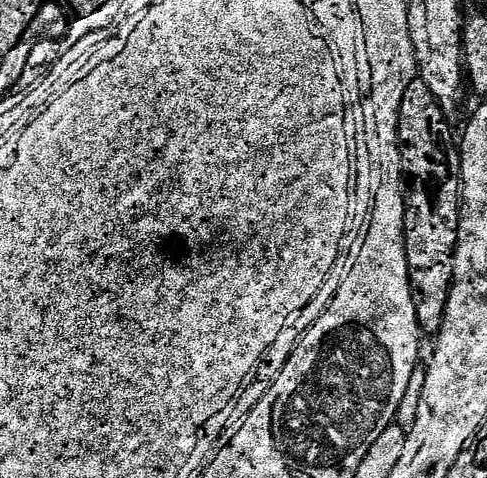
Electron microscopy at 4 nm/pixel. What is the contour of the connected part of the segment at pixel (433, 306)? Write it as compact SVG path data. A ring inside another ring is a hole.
M422 79L412 82L404 90L400 106L398 128L399 150L401 152L404 177L406 213L404 214L404 238L406 239L406 257L412 302L416 306L416 318L419 325L438 326L444 322L445 306L448 304L449 288L454 281L454 251L458 241L458 214L462 198L462 179L459 176L459 145L455 137L450 137L450 128L446 125L446 116L442 113L443 105L428 90Z

